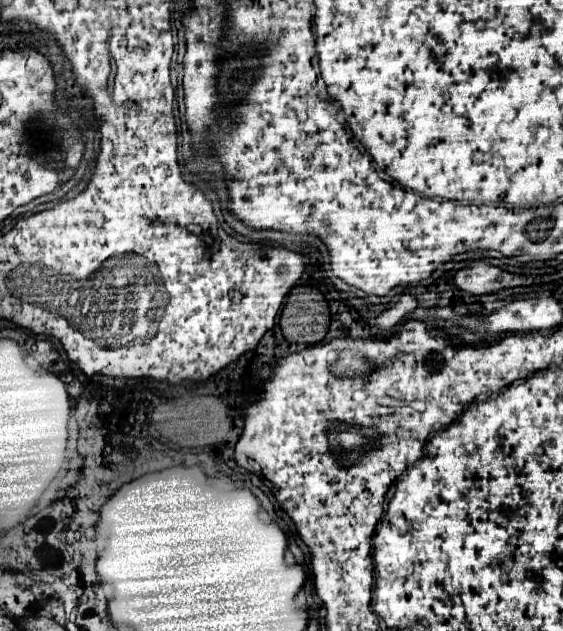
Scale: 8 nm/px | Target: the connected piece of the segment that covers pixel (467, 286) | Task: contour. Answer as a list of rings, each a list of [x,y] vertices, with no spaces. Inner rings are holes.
[[[473,262],[467,268],[457,270],[455,274],[455,286],[459,290],[471,292],[471,294],[489,294],[503,288],[521,286],[521,276],[505,272],[497,266],[489,266],[485,262]]]

